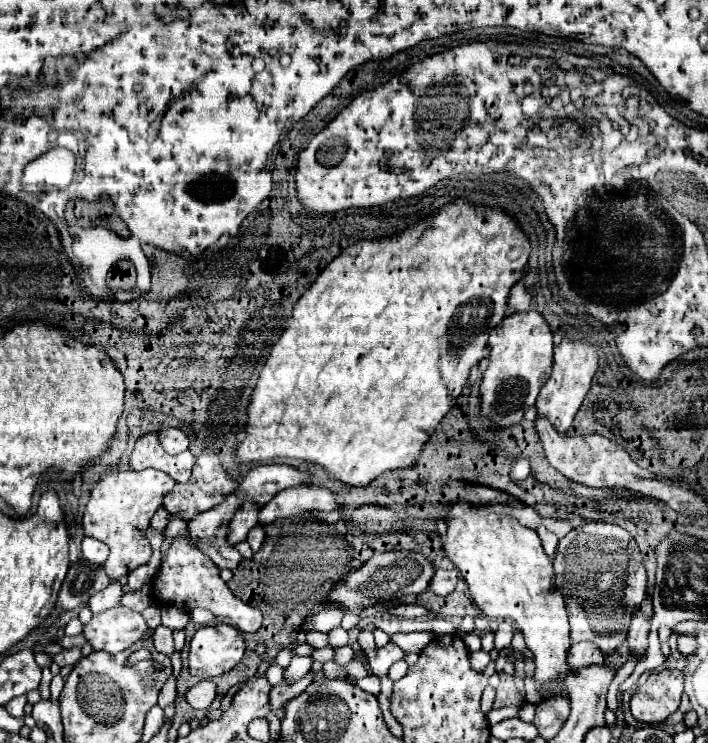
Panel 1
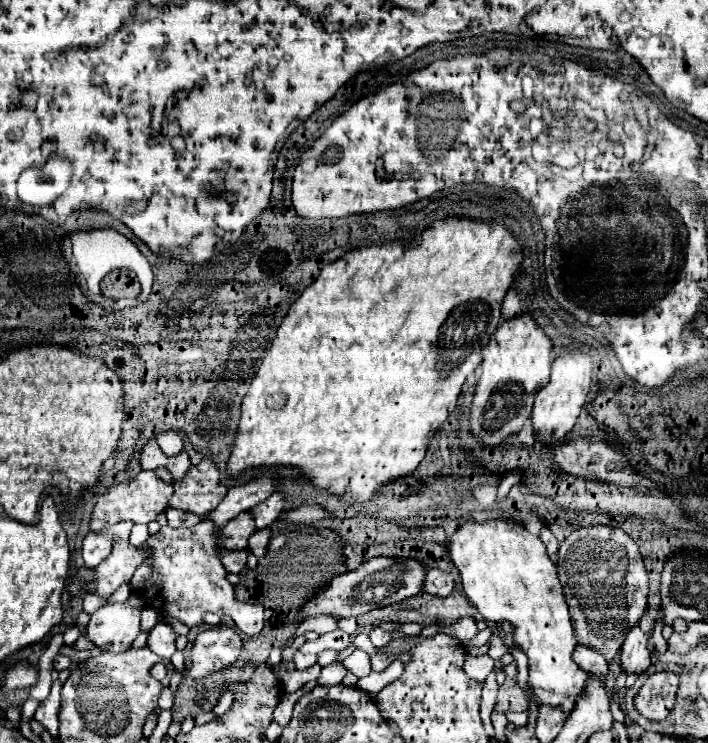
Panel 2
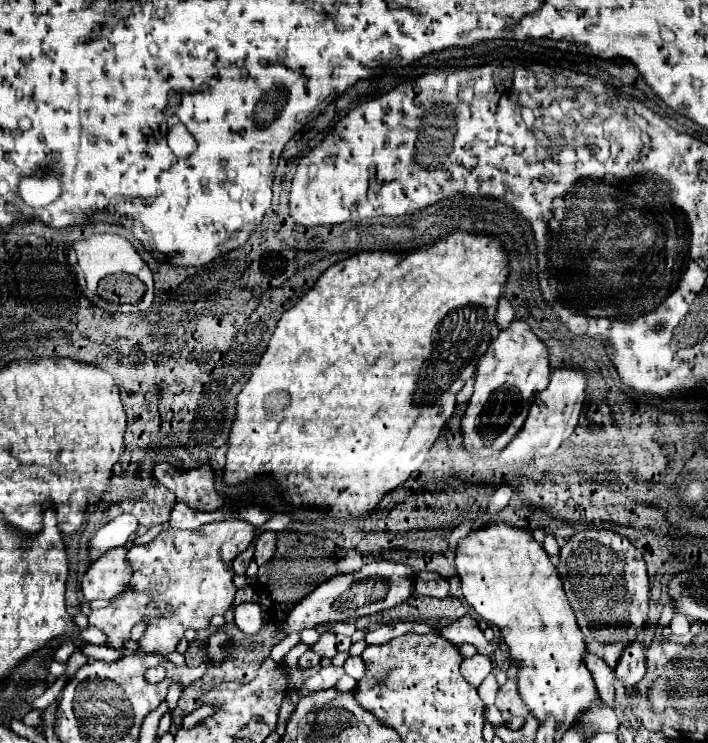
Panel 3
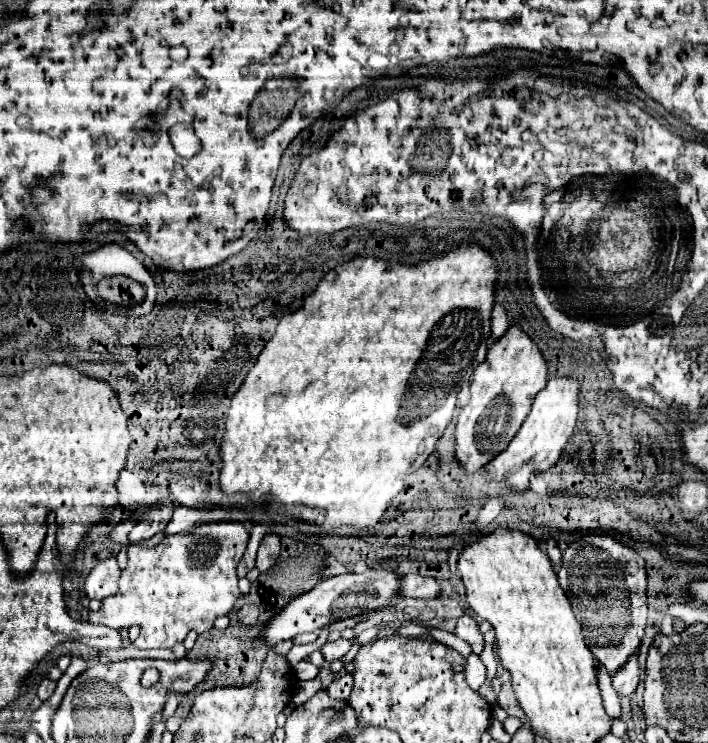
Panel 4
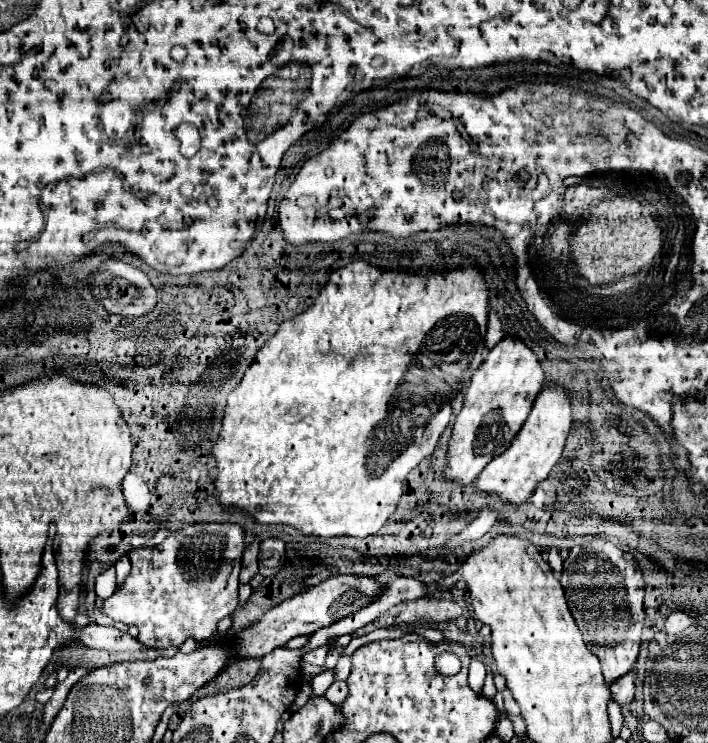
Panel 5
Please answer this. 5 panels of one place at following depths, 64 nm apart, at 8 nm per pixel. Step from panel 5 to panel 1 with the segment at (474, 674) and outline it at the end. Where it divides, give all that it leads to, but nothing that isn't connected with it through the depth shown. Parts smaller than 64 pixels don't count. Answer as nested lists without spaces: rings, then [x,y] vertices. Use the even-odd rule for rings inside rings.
[[[478,650],[478,652],[470,652],[470,664],[476,672],[482,672],[486,668],[486,662],[490,660],[490,652],[486,650]]]

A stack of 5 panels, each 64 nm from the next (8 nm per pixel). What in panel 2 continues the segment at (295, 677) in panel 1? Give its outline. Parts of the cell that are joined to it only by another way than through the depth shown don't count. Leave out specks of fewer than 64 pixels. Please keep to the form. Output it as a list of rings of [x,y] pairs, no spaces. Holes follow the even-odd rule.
[[[298,652],[298,654],[294,656],[294,666],[296,666],[296,670],[306,670],[306,668],[310,668],[312,664],[316,664],[316,654],[302,654],[302,652]]]

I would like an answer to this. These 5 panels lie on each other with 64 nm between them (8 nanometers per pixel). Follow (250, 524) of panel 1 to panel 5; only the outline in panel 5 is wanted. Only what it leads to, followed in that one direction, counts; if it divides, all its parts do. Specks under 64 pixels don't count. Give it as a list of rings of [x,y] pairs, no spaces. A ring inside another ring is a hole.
[[[214,524],[214,534],[204,534],[202,538],[196,538],[196,540],[192,540],[194,542],[194,550],[192,550],[192,556],[190,556],[190,552],[186,554],[186,548],[182,548],[182,542],[172,542],[172,540],[168,540],[166,542],[166,548],[164,548],[164,544],[162,544],[162,548],[135,548],[128,555],[131,563],[131,571],[128,576],[126,576],[126,580],[120,584],[120,590],[116,590],[104,604],[106,606],[124,606],[124,624],[128,624],[128,626],[138,626],[138,642],[144,646],[144,648],[170,648],[170,646],[182,646],[184,644],[184,640],[188,638],[188,636],[192,636],[192,638],[196,638],[196,640],[200,640],[200,638],[210,638],[214,632],[216,632],[216,622],[220,620],[220,618],[224,618],[224,616],[230,616],[232,612],[234,612],[234,608],[238,606],[238,572],[240,572],[240,560],[242,560],[242,554],[244,554],[244,530],[242,530],[242,526],[238,526],[238,524]]]

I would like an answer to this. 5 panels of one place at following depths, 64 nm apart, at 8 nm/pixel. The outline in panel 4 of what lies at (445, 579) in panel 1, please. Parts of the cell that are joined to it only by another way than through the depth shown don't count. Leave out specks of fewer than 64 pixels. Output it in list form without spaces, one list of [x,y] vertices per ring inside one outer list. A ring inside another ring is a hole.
[[[406,574],[404,576],[404,592],[402,592],[402,596],[438,598],[440,594],[442,594],[442,588],[438,584],[438,578],[422,576],[422,574]]]

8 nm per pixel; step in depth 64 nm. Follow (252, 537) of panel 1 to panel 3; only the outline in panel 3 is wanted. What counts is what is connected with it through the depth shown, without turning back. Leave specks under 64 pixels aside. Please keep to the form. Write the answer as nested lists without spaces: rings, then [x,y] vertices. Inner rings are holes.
[[[270,530],[260,532],[260,536],[254,542],[254,560],[258,562],[258,566],[262,566],[266,560],[270,560],[270,556],[274,552],[274,546],[276,546],[274,532],[270,532]]]

